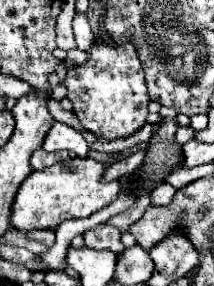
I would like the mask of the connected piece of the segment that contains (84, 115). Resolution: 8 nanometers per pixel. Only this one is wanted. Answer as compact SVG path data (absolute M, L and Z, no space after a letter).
M94 42L86 50L86 54L88 60L68 72L68 98L74 104L74 114L84 128L108 140L134 134L144 126L150 102L144 82L144 70L140 66L136 48L132 46L132 42Z

